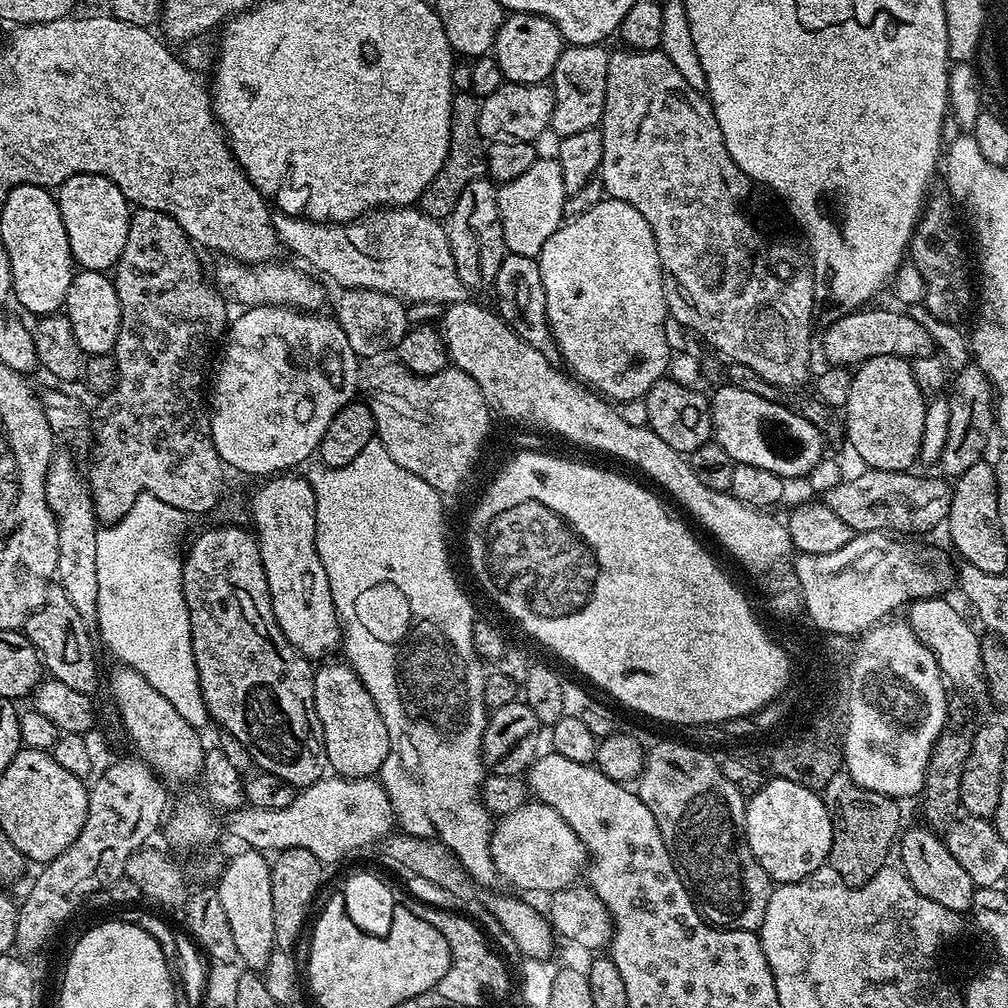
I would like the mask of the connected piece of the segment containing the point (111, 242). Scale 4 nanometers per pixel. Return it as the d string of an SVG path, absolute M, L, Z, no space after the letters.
M74 174L60 184L58 203L73 261L89 272L115 269L126 246L130 219L130 205L122 190L102 174Z

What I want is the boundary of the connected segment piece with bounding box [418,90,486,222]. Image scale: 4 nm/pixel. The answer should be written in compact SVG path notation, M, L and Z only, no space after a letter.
M460 90L452 98L452 133L448 157L438 170L438 174L430 182L430 186L420 195L419 207L436 221L443 221L451 217L456 209L458 198L462 190L470 182L481 179L486 172L486 141L478 130L478 114L480 113L480 100L471 91Z

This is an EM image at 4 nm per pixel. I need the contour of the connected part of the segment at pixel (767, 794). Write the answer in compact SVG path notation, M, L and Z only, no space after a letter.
M769 779L755 794L747 797L744 810L744 829L754 858L758 858L762 870L766 870L768 879L776 884L793 884L814 874L814 870L825 867L830 854L832 816L824 804L823 795L806 786L798 786L798 782Z

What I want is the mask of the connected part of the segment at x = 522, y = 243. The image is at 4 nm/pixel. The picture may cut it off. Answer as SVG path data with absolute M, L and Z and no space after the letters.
M537 158L526 174L499 185L498 191L505 249L514 254L539 257L544 243L557 232L565 219L564 202L570 195L564 185L559 159Z

